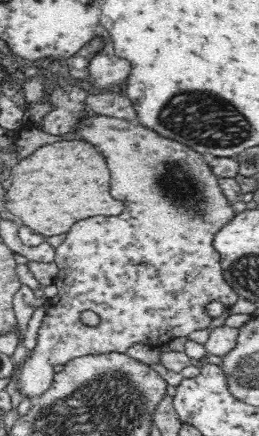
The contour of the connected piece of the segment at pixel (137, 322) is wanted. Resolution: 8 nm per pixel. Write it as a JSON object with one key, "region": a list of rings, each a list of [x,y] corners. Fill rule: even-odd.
{"region":[[[89,112],[88,115],[80,117],[76,125],[72,125],[72,132],[79,135],[79,140],[84,140],[98,149],[98,153],[104,155],[108,167],[110,167],[110,173],[112,173],[112,183],[110,183],[110,193],[112,197],[124,201],[125,209],[118,216],[106,217],[96,216],[83,219],[76,222],[70,231],[66,233],[66,240],[56,249],[55,264],[58,266],[58,275],[55,279],[55,285],[58,288],[58,293],[48,299],[46,306],[46,315],[42,321],[42,324],[38,328],[36,345],[34,349],[27,355],[23,368],[21,369],[18,379],[18,389],[24,395],[28,395],[31,399],[36,399],[40,393],[44,393],[50,383],[52,383],[52,371],[55,365],[64,365],[75,357],[82,357],[88,354],[105,354],[105,353],[125,353],[136,344],[144,344],[150,347],[161,347],[164,344],[168,344],[175,337],[186,337],[193,331],[198,329],[210,329],[212,316],[206,312],[206,307],[213,301],[218,301],[225,305],[226,309],[234,305],[239,295],[228,285],[228,282],[223,276],[221,268],[221,256],[216,252],[214,248],[214,239],[216,233],[227,225],[236,215],[232,207],[232,202],[228,201],[228,197],[222,192],[220,184],[218,184],[217,176],[212,172],[212,168],[209,163],[204,160],[204,157],[199,151],[188,147],[182,143],[178,143],[173,139],[160,135],[153,129],[146,128],[134,121],[126,121],[125,119],[118,119],[115,117],[108,117],[107,115],[100,115],[98,113]],[[84,311],[92,311],[100,316],[100,323],[96,327],[90,327],[90,325],[84,325],[80,321],[80,315]]]}

